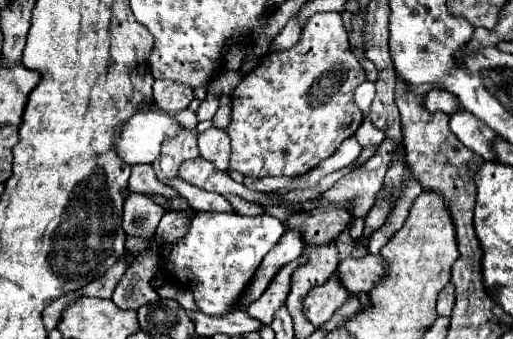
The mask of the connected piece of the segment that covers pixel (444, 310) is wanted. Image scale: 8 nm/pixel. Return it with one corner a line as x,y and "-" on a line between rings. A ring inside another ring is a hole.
447,283
445,289
437,297
437,315
449,317
453,311
453,305
455,305
455,287
453,283

